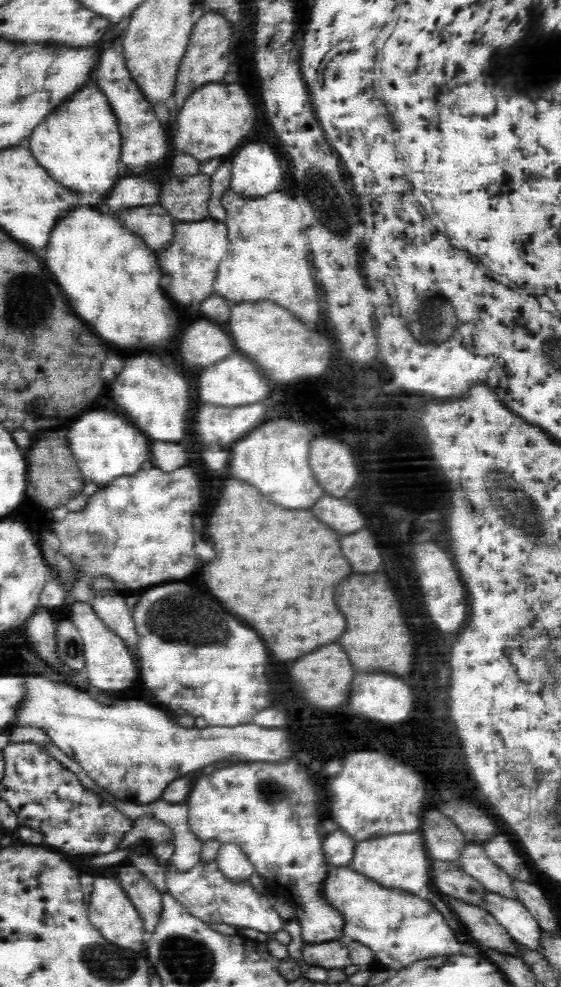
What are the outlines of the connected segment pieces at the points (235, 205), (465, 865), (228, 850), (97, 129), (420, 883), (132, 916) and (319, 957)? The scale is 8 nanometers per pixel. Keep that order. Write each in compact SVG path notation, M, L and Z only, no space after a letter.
M232 189L224 191L224 194L220 197L220 202L226 212L226 226L228 226L228 240L230 240L230 246L228 246L228 256L224 256L224 260L220 262L220 276L216 276L216 294L226 298L228 302L258 302L258 300L272 300L272 302L279 304L280 306L288 309L288 312L291 312L292 315L298 317L304 324L316 324L320 320L320 304L318 304L318 296L316 296L316 278L312 278L314 274L314 268L312 268L312 246L310 246L310 238L306 234L308 230L308 225L302 220L302 212L300 212L300 204L294 202L292 198L284 196L282 192L270 192L262 198L244 198L238 196Z
M464 842L458 864L466 874L480 881L486 891L517 900L512 878L486 856L481 845Z
M221 843L215 861L223 876L234 882L249 880L255 872L253 864L236 843Z
M84 84L84 92L68 96L68 104L54 108L54 114L46 116L44 124L35 126L32 140L25 145L48 174L62 186L72 188L70 192L98 192L109 194L118 180L118 158L120 158L120 134L112 114L112 108L96 84Z
M420 830L411 833L389 834L384 837L363 840L355 843L352 860L347 865L354 871L370 877L382 887L402 889L403 892L420 896L422 888L431 886L429 856L424 848L423 836Z
M98 877L93 880L89 920L90 925L95 930L98 930L100 935L111 944L116 944L120 948L130 949L132 952L143 953L148 936L144 931L139 913L116 879Z
M328 942L328 944L310 945L314 948L302 946L302 958L311 966L326 968L326 970L342 970L350 965L348 950L340 942Z

